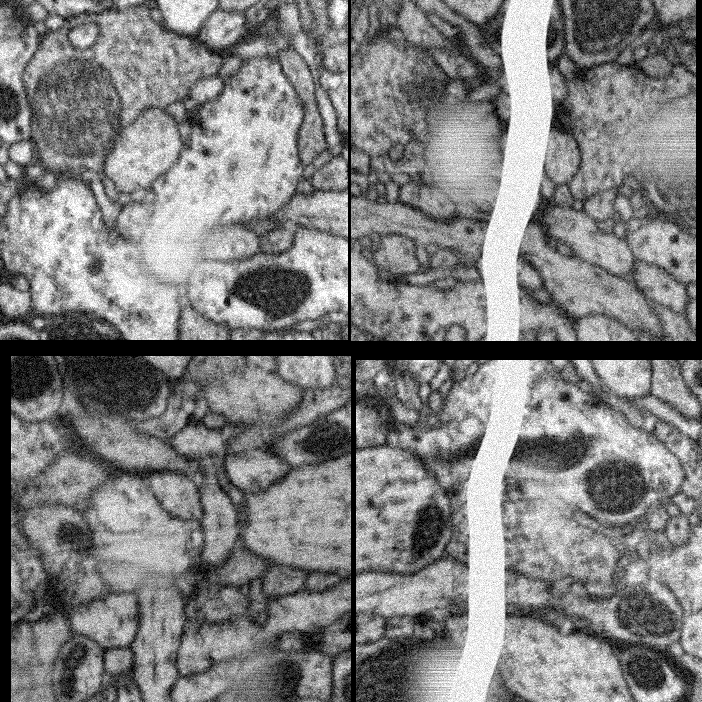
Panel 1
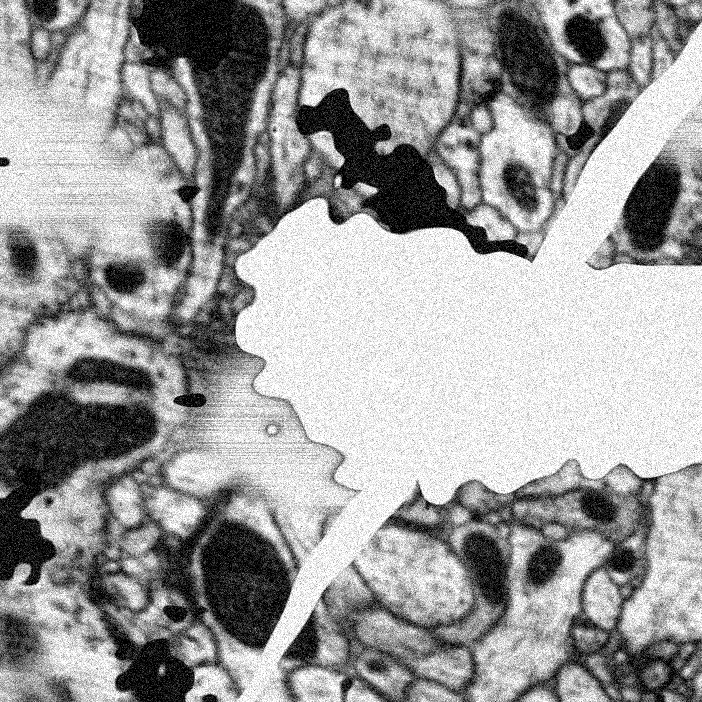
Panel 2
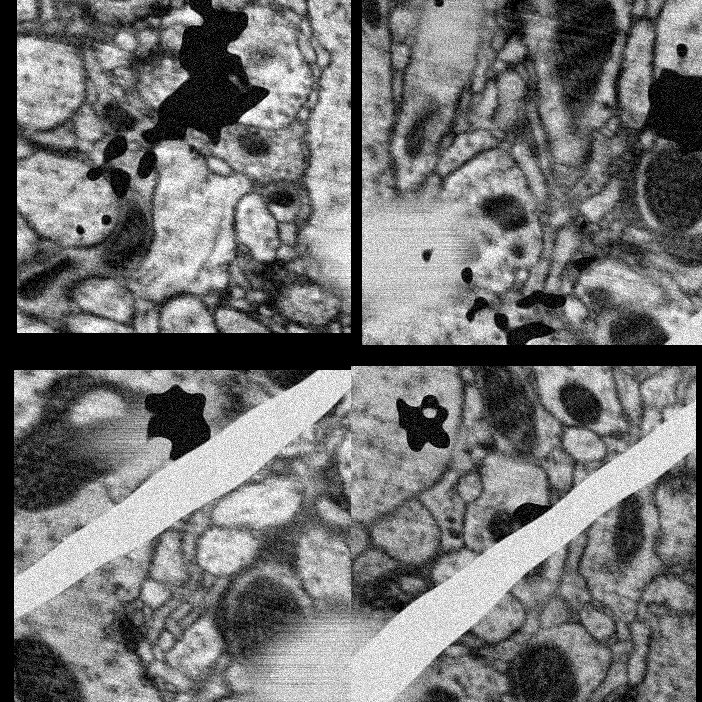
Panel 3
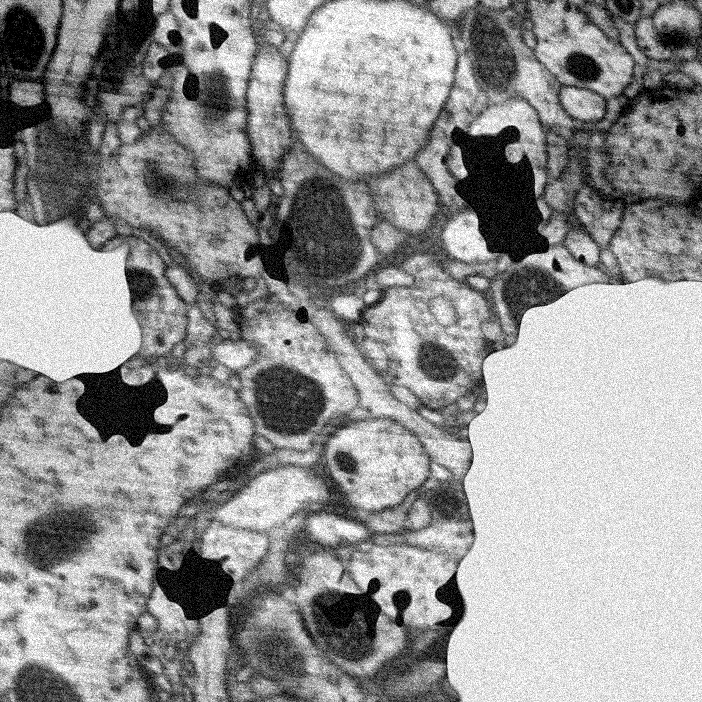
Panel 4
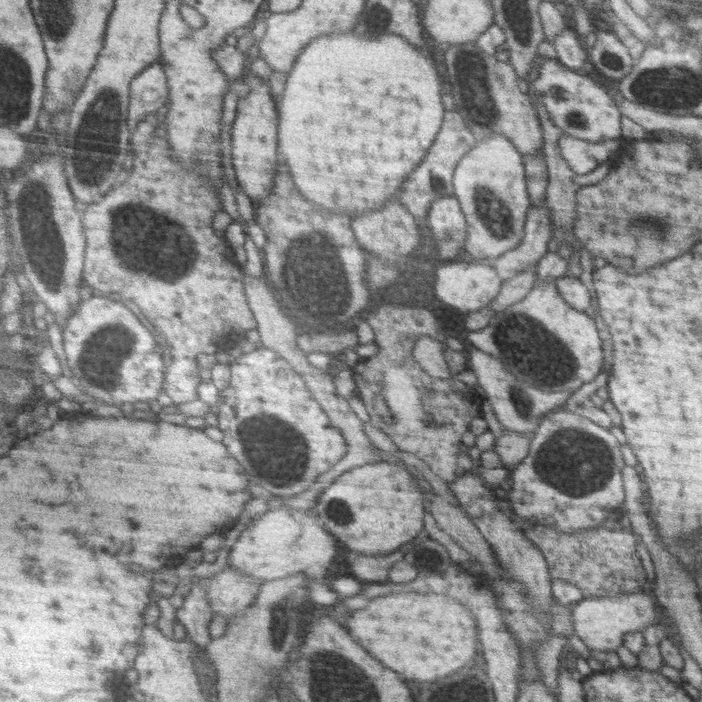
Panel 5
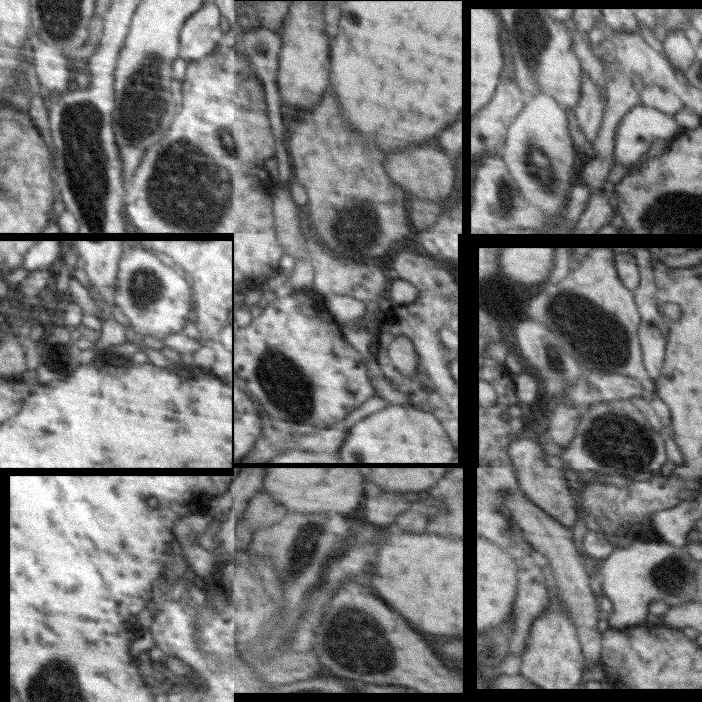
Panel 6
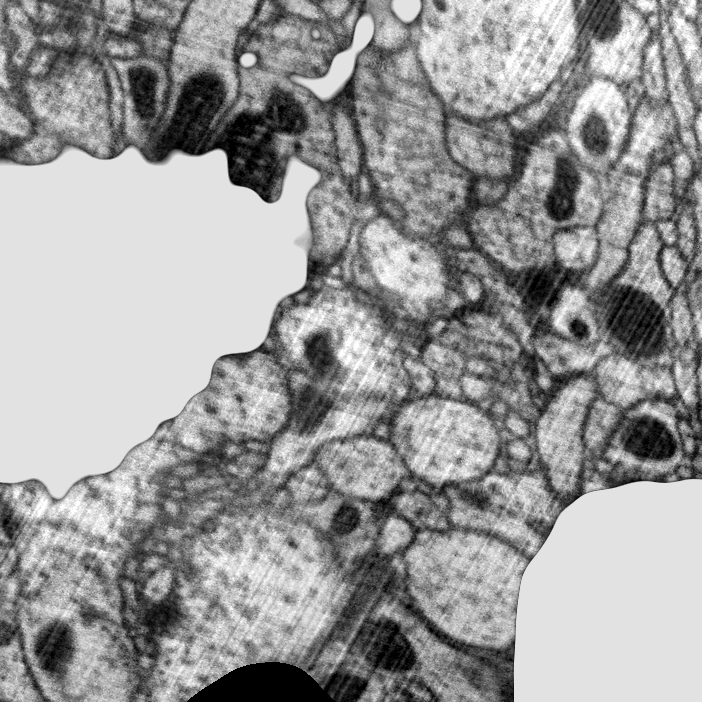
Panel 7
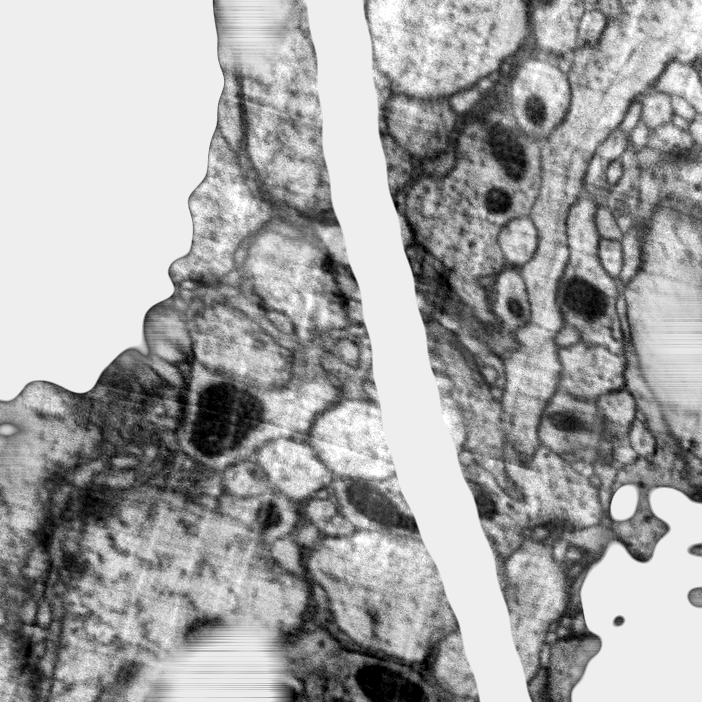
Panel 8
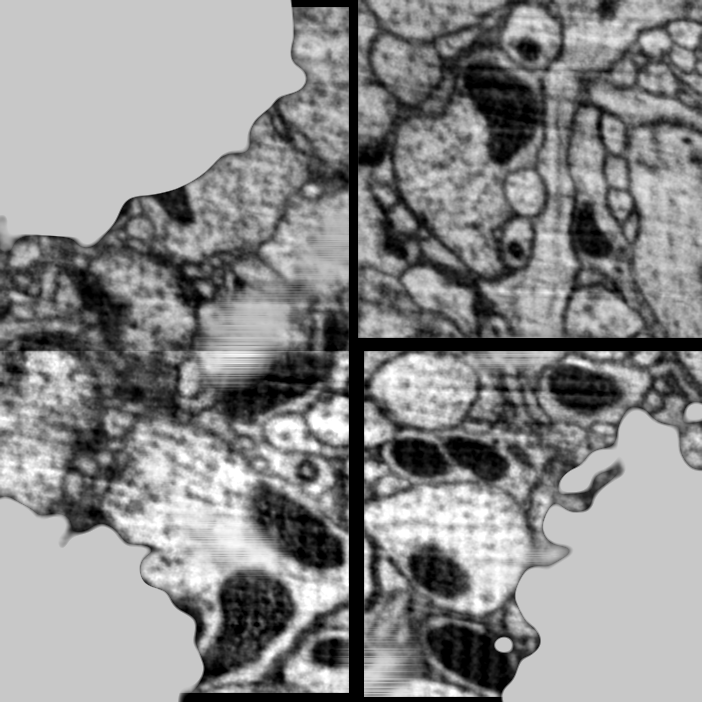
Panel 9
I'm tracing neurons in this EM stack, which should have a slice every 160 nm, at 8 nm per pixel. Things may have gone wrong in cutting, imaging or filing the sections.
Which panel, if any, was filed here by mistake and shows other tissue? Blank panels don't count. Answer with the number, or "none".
1

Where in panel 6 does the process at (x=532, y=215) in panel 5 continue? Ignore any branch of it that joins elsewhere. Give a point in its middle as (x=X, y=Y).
(x=638, y=65)

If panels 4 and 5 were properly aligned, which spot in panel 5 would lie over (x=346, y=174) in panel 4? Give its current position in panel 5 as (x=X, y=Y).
(x=333, y=230)

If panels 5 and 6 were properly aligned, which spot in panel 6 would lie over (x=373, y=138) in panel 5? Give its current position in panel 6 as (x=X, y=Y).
(x=419, y=96)

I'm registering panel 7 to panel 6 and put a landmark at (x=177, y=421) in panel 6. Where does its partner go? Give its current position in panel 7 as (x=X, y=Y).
(x=216, y=382)

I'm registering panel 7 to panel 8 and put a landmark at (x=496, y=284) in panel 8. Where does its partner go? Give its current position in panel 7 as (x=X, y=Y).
(x=554, y=289)

